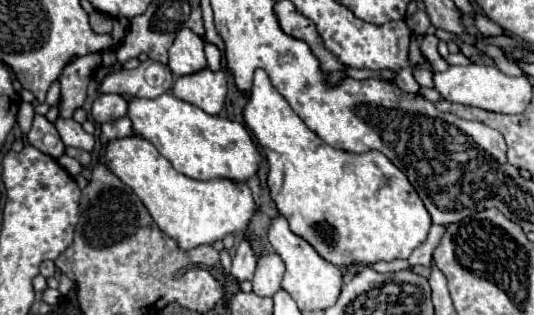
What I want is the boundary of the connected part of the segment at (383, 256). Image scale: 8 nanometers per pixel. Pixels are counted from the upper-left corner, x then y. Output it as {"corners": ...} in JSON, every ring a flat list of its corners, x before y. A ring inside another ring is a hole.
{"corners":[[261,68,255,70,243,120,267,158,271,200,287,218,291,232,307,240,321,258,335,266,371,266,381,260,409,258,425,242,431,218,405,174,379,150,349,154,325,144,291,110],[383,186,385,204,379,202]]}

